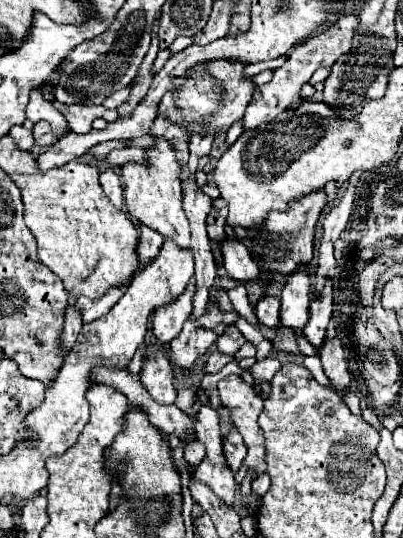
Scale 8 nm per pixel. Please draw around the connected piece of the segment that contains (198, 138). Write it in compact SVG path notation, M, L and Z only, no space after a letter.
M194 133L194 135L190 137L190 171L192 171L192 173L196 171L200 157L202 157L204 153L210 153L212 141L214 141L214 137L210 137L210 135L200 135L200 133Z

